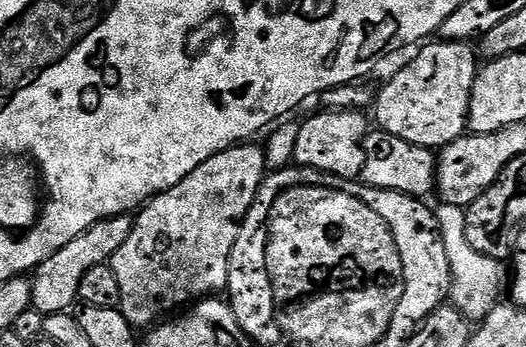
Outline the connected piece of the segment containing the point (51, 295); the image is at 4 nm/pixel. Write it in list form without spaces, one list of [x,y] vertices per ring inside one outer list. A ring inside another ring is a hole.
[[[127,213],[117,217],[104,217],[98,223],[94,223],[82,235],[70,239],[66,247],[62,247],[50,259],[46,259],[34,270],[32,281],[32,308],[45,313],[67,313],[77,304],[82,287],[82,278],[90,267],[106,265],[112,260],[112,256],[126,243],[127,236],[132,230],[133,218]]]

